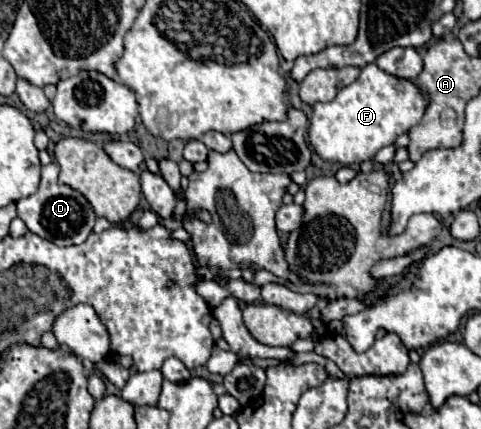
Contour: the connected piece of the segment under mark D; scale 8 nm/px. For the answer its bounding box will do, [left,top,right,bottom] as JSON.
[16,163,96,245]

